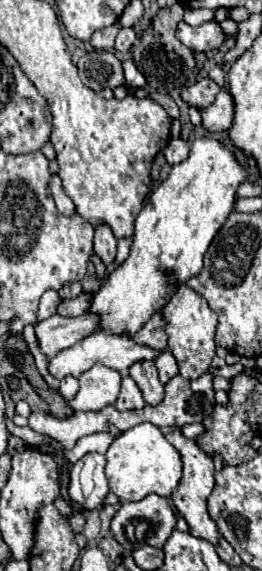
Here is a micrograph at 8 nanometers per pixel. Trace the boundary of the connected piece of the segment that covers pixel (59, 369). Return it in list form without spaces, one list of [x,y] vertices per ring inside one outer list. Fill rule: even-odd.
[[[100,331],[100,333],[94,333],[90,337],[84,337],[80,343],[76,343],[74,347],[68,347],[64,351],[60,351],[56,357],[52,357],[48,361],[48,371],[52,377],[56,379],[64,379],[66,375],[72,375],[72,377],[80,377],[80,373],[88,371],[94,363],[104,363],[106,367],[112,367],[116,371],[124,371],[128,369],[132,363],[136,361],[144,361],[144,359],[154,359],[158,355],[158,351],[154,349],[148,349],[148,347],[142,347],[142,345],[136,345],[130,337],[126,335],[112,335],[110,331]]]

